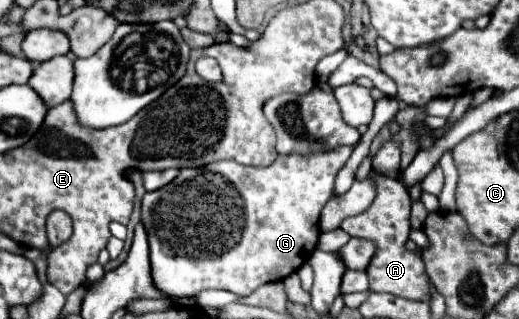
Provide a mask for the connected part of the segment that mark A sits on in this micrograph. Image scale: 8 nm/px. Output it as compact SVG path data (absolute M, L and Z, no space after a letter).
M375 171L369 173L373 185L375 185L375 201L371 207L361 213L345 219L341 223L341 229L345 229L353 237L365 237L377 243L377 253L373 255L367 275L369 275L369 289L371 291L387 291L405 299L419 299L429 301L429 279L425 273L425 265L421 261L419 253L411 253L405 249L405 241L409 239L411 231L411 197L405 185L401 185L397 179L389 179L385 175L377 175Z

